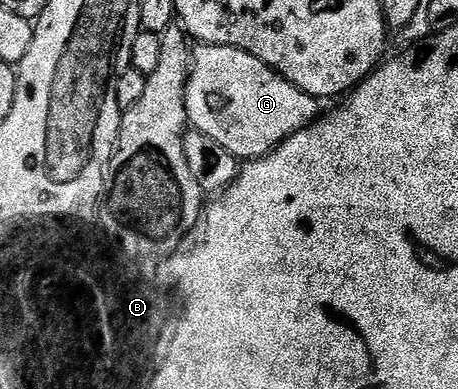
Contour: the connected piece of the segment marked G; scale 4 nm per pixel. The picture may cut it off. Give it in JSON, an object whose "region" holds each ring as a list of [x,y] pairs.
{"region":[[[197,44],[192,47],[191,61],[189,64],[189,79],[185,85],[185,111],[189,117],[188,125],[194,130],[203,132],[203,136],[211,136],[211,140],[223,144],[223,148],[227,148],[227,152],[231,152],[239,160],[252,160],[261,158],[265,154],[270,154],[284,138],[289,138],[290,135],[317,120],[319,116],[319,109],[317,110],[317,106],[319,106],[318,99],[313,98],[310,94],[303,92],[299,88],[295,88],[295,84],[291,84],[283,76],[279,76],[270,66],[263,64],[263,60],[251,56],[251,52],[243,52],[237,46],[207,46],[204,44]]]}

